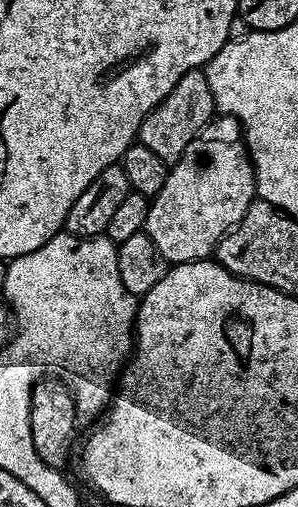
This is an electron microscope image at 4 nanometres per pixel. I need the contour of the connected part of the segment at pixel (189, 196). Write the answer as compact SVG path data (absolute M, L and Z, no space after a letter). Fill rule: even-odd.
M221 115L219 118L213 119L208 127L203 128L203 130L192 139L190 146L186 146L184 153L169 167L166 186L162 186L162 190L158 190L158 194L151 197L148 206L148 217L144 223L144 231L148 233L148 236L154 242L158 254L162 254L162 258L167 260L169 265L185 264L191 260L207 260L215 253L216 246L219 244L221 238L236 227L237 222L242 218L242 214L246 214L246 210L252 205L252 201L255 199L257 199L256 176L252 172L252 159L249 158L248 150L244 146L244 133L240 130L240 123L232 116Z

